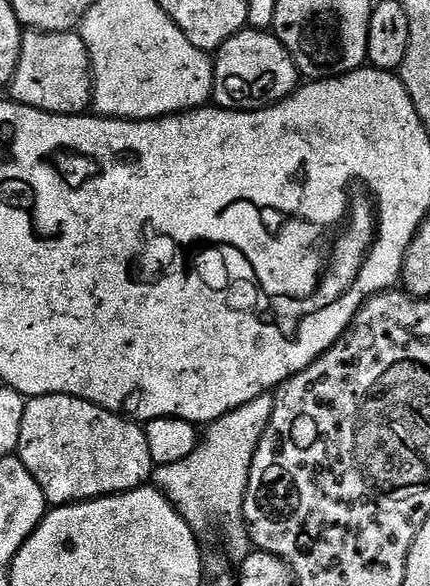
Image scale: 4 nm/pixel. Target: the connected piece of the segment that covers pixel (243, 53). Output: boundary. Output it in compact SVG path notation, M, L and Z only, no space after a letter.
M250 27L233 35L214 54L215 92L213 101L220 109L267 109L270 105L278 105L290 93L294 93L301 84L299 68L291 58L291 52L279 42L274 32Z

